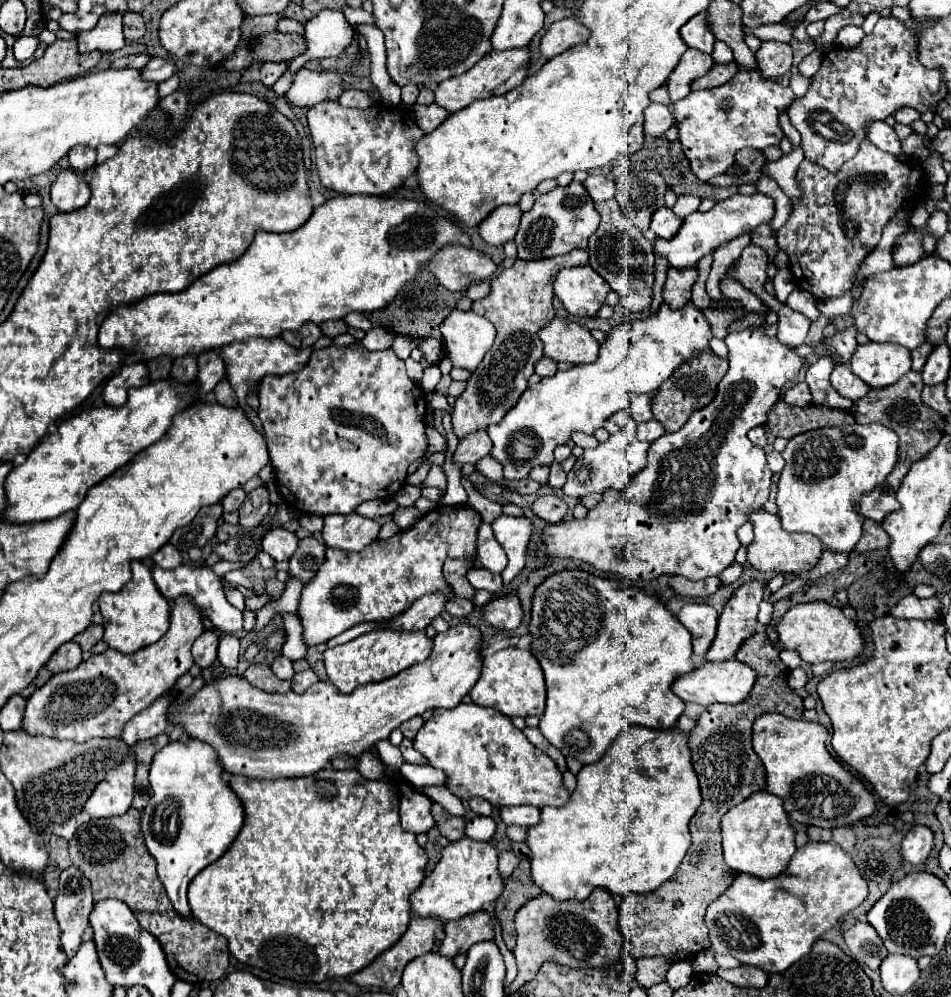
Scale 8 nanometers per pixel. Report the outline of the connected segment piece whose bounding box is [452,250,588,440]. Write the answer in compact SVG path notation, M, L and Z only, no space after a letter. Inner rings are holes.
M572 250L570 254L558 258L546 258L538 262L516 260L514 266L504 270L498 278L492 280L492 292L484 300L476 300L476 314L488 318L496 326L496 340L492 346L492 354L482 360L476 374L470 376L468 388L456 402L452 410L452 430L458 440L476 430L486 430L490 424L498 424L504 414L514 408L522 392L528 388L528 378L534 372L534 362L542 358L542 342L538 338L538 330L542 324L554 318L552 308L552 282L562 268L570 266L586 266L588 252Z

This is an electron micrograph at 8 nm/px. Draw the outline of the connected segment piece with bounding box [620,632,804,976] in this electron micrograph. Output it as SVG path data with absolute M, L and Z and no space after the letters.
M764 632L750 636L738 648L734 658L756 672L756 682L750 696L740 704L708 706L688 736L692 766L700 780L702 792L702 804L690 820L692 844L688 854L674 878L666 880L658 890L650 894L626 896L620 906L620 932L626 944L622 968L628 976L636 972L636 968L630 968L630 960L632 964L646 956L662 956L670 962L688 960L710 946L708 930L704 924L706 908L732 884L736 876L736 872L730 870L722 858L720 820L738 802L744 802L754 792L766 788L764 764L752 750L752 724L766 712L778 712L794 720L800 720L804 714L802 698L796 696L786 684L788 668L780 662L778 650L770 644Z

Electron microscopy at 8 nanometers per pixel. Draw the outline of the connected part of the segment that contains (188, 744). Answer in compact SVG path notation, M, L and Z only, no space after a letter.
M188 738L184 742L170 742L168 746L164 746L150 764L150 786L152 786L152 798L150 804L142 810L142 832L146 838L146 846L148 852L156 858L158 876L166 888L166 894L176 914L182 916L184 920L190 920L192 912L186 898L188 884L202 868L216 862L230 848L230 844L234 842L244 824L244 806L242 800L230 788L216 750L198 738Z

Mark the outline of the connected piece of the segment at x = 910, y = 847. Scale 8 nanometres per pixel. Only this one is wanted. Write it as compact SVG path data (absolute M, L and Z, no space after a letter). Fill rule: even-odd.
M912 826L910 832L906 834L906 838L902 840L900 854L910 864L922 864L932 850L932 842L934 842L934 836L932 836L930 828Z

